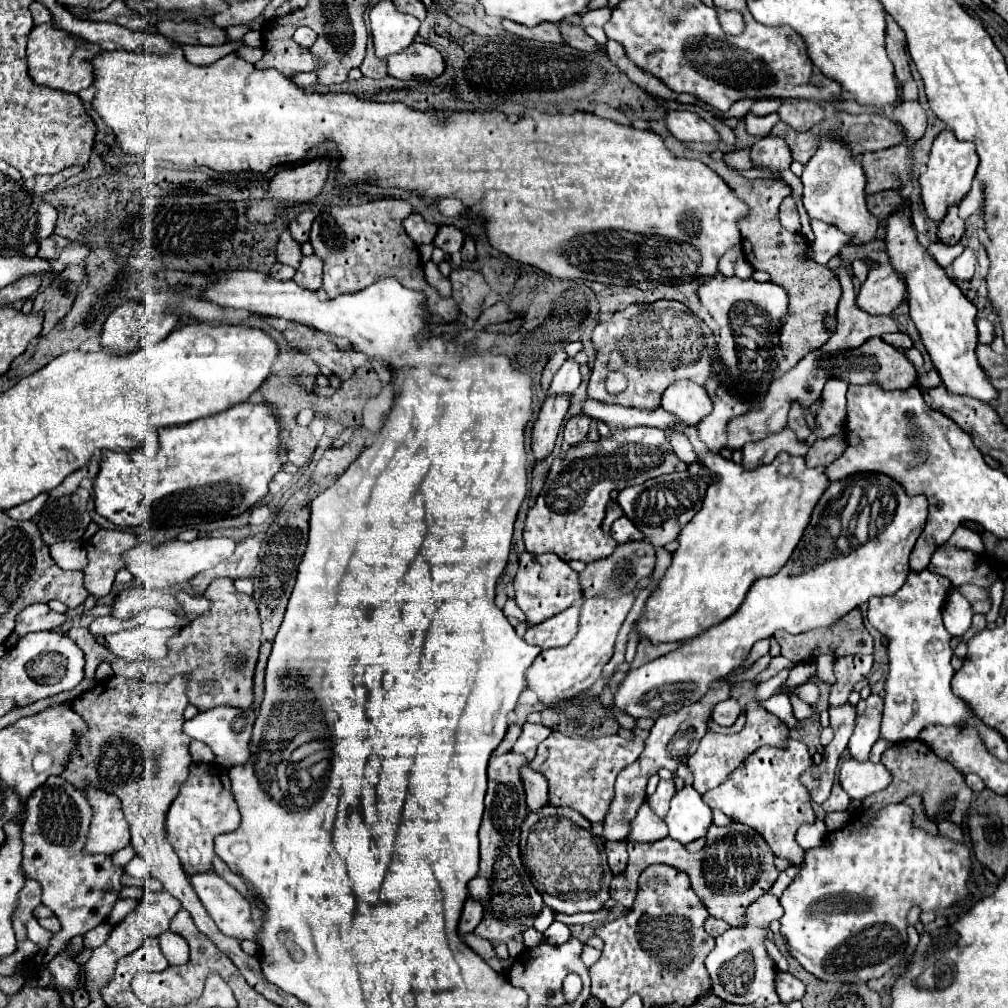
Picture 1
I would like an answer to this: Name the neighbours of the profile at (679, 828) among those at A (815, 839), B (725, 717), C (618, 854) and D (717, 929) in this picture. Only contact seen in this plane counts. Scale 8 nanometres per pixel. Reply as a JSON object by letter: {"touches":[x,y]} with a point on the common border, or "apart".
{"A":"apart","B":"apart","C":"apart","D":"apart"}

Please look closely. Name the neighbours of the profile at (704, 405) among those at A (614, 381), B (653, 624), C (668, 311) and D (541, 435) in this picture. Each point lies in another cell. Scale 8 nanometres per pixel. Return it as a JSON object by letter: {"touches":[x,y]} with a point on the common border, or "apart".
{"A":"apart","B":{"touches":[677,417]},"C":{"touches":[664,390]},"D":"apart"}

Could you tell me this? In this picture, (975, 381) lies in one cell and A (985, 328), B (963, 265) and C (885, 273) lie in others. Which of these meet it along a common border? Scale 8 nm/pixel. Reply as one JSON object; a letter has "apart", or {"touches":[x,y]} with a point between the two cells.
{"A":{"touches":[977,331]},"B":{"touches":[953,278]},"C":{"touches":[901,276]}}

